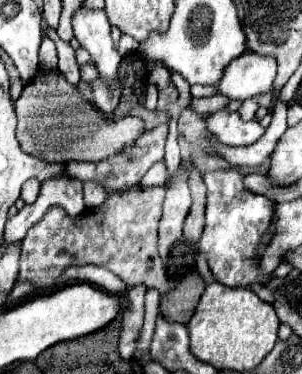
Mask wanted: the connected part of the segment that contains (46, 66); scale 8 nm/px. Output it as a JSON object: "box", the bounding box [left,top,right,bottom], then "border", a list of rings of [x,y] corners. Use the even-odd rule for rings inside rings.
{"box":[39,36,57,70],"border":[[[43,36],[41,48],[39,48],[39,66],[43,70],[55,70],[57,68],[57,48],[51,38]]]}

